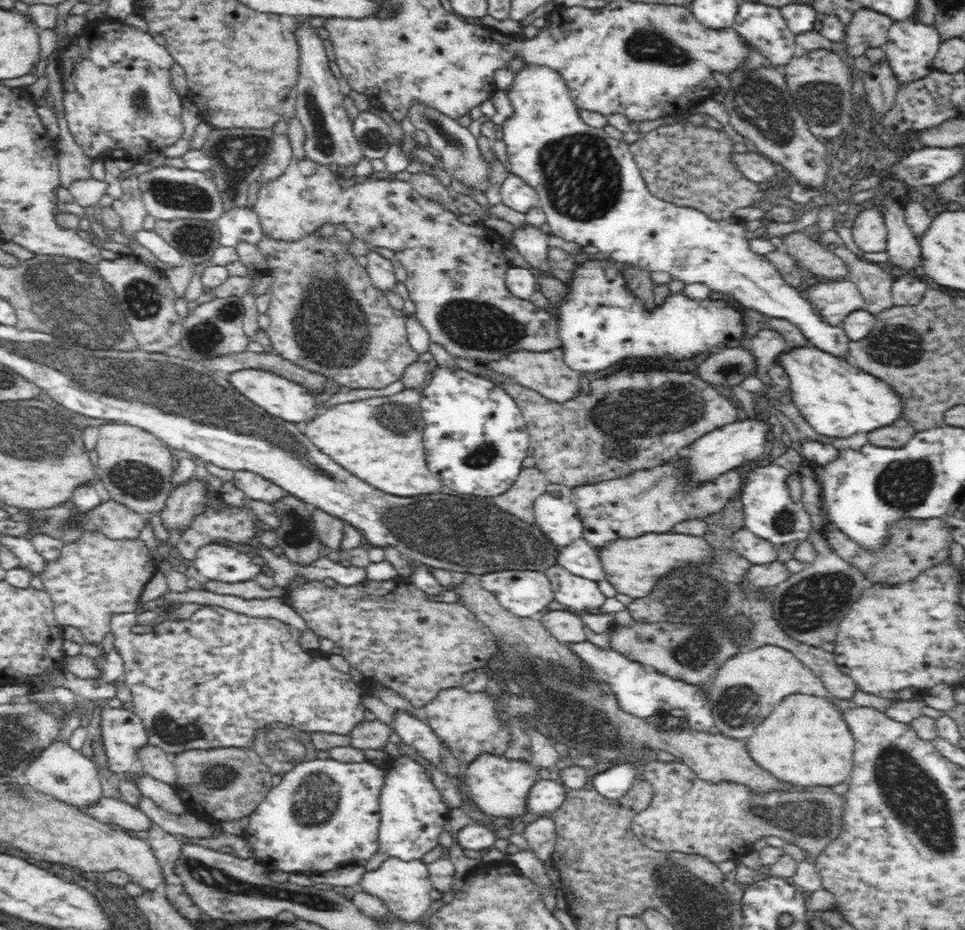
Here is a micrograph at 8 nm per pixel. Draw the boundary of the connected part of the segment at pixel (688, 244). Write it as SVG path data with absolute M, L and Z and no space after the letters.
M543 68L542 71L526 71L526 69L523 69L519 74L515 76L516 80L514 80L514 86L512 86L511 91L509 92L509 98L512 102L512 105L514 106L515 109L515 115L511 117L509 120L507 120L503 124L503 133L502 133L502 139L507 145L507 155L508 155L508 160L510 162L510 170L511 173L518 175L518 177L522 177L528 185L532 186L537 193L539 194L539 198L541 199L541 208L543 211L547 214L547 223L550 225L551 232L554 236L558 236L558 238L562 238L562 240L566 240L566 242L572 242L572 244L580 244L580 246L594 246L594 248L598 248L598 252L602 252L602 254L606 254L609 260L612 260L612 262L619 263L621 262L622 264L628 264L628 266L632 266L632 268L638 268L638 270L644 270L644 272L666 272L668 276L670 276L671 280L678 280L678 282L684 282L684 284L704 284L704 286L708 287L708 291L714 292L716 296L720 296L722 300L726 300L726 302L734 302L738 308L742 308L742 310L756 310L756 312L760 312L760 314L764 314L764 316L769 316L772 318L776 319L782 319L786 320L790 324L794 324L794 328L800 332L800 334L809 342L809 345L811 346L816 346L818 349L822 349L823 351L826 351L827 353L833 354L834 356L837 357L843 357L843 353L845 352L846 349L846 344L848 344L848 335L845 333L845 330L841 326L834 326L827 324L826 322L823 322L821 320L821 317L819 316L818 313L816 313L813 308L810 308L810 302L806 302L804 298L802 298L802 294L798 294L798 290L795 289L790 283L787 282L787 280L782 276L781 271L779 268L767 257L767 255L764 254L758 254L757 252L754 252L752 250L752 247L750 246L750 237L747 236L749 233L748 229L748 224L738 224L736 221L736 217L733 216L708 216L707 213L702 212L700 209L695 209L695 208L690 208L690 207L685 207L674 203L669 203L666 200L662 200L660 197L654 196L651 193L651 190L648 189L648 184L646 181L644 181L643 174L640 173L639 166L636 164L635 160L632 160L632 153L628 151L629 145L623 142L622 140L617 140L613 139L609 135L606 134L606 132L603 129L599 128L592 128L591 126L588 126L587 124L584 124L584 122L580 119L580 116L577 114L577 109L576 106L570 101L570 98L568 96L568 93L566 91L565 83L564 80L561 79L560 76L557 75L556 72L549 71L548 68Z

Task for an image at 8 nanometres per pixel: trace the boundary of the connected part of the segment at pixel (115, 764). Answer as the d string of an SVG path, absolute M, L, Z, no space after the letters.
M106 707L103 712L103 741L109 768L122 776L136 770L139 754L150 746L143 719L129 709Z

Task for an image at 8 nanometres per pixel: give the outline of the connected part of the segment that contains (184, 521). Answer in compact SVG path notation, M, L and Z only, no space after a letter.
M192 479L187 485L172 489L164 508L158 513L170 536L184 536L194 520L204 512L209 491L205 484Z

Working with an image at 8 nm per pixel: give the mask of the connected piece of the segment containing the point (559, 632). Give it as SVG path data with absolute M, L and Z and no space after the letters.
M556 606L541 614L538 619L562 643L573 645L587 642L584 621L573 610Z

